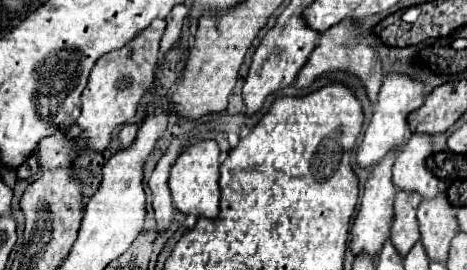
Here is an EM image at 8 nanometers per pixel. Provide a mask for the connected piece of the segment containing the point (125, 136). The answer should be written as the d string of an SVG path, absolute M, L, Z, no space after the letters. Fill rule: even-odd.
M124 125L122 129L120 129L120 143L124 145L124 147L130 147L132 143L134 143L134 137L136 137L136 133L138 133L138 125Z

